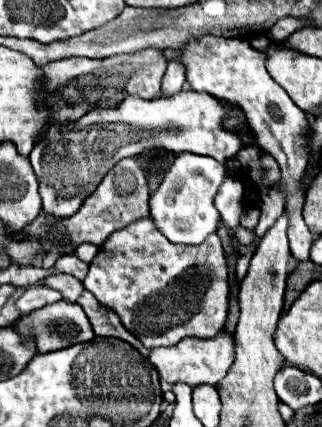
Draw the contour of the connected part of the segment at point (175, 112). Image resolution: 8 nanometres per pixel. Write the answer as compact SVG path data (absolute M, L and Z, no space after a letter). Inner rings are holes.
M187 90L159 100L127 96L125 102L121 102L121 108L111 108L109 112L95 110L73 124L49 128L45 138L35 144L29 156L29 162L39 180L43 212L55 218L71 218L119 160L145 150L161 148L175 154L193 152L211 156L217 162L225 162L235 158L245 146L257 146L253 130L249 130L245 140L243 134L223 126L229 114L237 114L237 118L247 124L245 112L237 104L223 102L207 92Z

